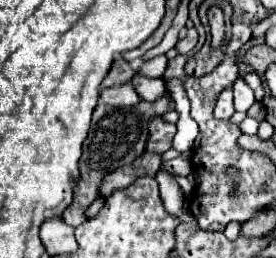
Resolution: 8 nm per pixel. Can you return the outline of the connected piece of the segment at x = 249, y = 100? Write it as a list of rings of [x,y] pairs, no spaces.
[[[239,76],[233,84],[233,92],[235,92],[235,110],[239,112],[247,112],[253,104],[255,104],[255,96],[253,90],[245,84],[245,80]]]

